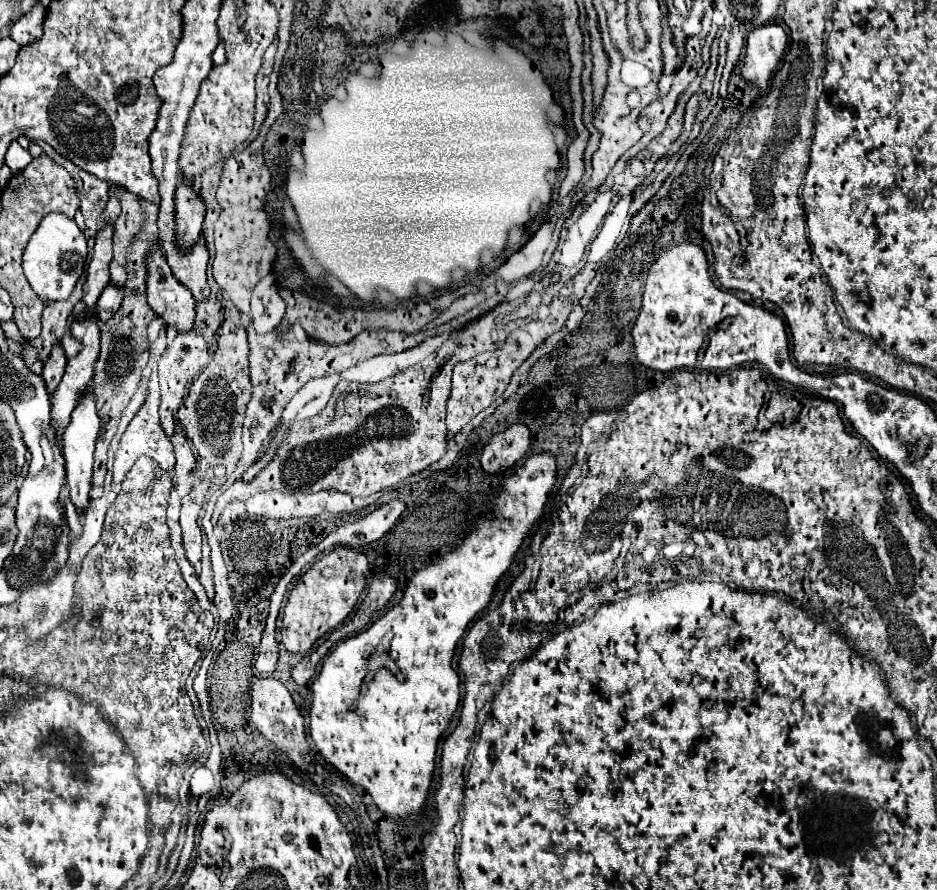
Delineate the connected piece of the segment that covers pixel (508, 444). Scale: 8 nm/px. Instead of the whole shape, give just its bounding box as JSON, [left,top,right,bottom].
[480,423,530,473]

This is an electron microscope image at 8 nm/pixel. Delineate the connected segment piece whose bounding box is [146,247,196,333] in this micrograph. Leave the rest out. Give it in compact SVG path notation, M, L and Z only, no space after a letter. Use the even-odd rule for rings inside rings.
M154 247L154 253L148 257L146 293L148 305L160 319L164 319L166 327L174 325L178 333L186 333L194 327L196 301L186 287L176 283L176 277L158 247Z

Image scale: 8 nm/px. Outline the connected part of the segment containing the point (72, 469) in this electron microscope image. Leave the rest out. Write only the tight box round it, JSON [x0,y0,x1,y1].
[62,395,100,515]

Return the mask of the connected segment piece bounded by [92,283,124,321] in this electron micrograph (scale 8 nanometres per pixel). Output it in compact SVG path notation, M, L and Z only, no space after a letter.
M110 283L110 285L104 289L104 293L100 295L98 307L92 311L92 315L96 315L96 317L102 319L102 321L108 321L108 319L120 309L122 299L124 299L122 287L116 287L116 285Z

